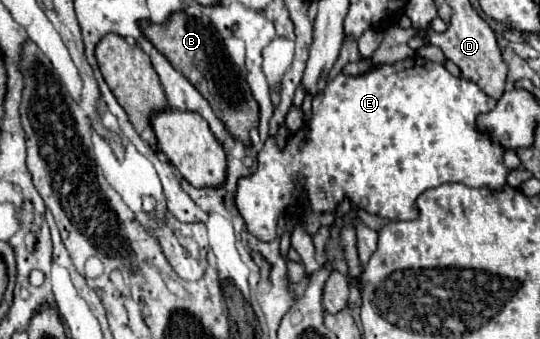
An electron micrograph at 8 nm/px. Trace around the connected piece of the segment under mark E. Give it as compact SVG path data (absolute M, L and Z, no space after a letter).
M418 55L416 57L408 57L404 61L398 61L394 65L376 67L376 69L372 69L366 75L360 75L360 77L338 75L334 81L328 83L328 87L324 89L324 95L314 97L314 101L312 101L312 119L310 119L310 131L308 131L308 135L304 135L304 131L298 131L298 135L294 135L294 137L288 139L284 151L280 151L276 147L276 139L274 137L268 137L264 149L258 155L258 167L256 167L254 175L238 181L236 207L238 207L240 215L244 217L246 227L248 227L248 231L252 235L256 235L260 241L272 241L276 237L276 221L278 221L278 215L284 213L290 205L298 205L300 207L300 197L304 193L308 193L308 197L310 197L312 211L318 211L318 213L334 211L336 205L342 199L350 199L352 205L356 205L358 209L366 209L370 213L376 213L376 215L382 215L382 217L388 217L388 219L394 219L396 221L396 219L418 219L418 207L416 207L418 195L424 193L426 189L434 189L434 187L438 187L442 183L456 181L456 183L462 183L466 187L488 189L488 191L502 191L506 187L506 177L508 177L508 169L506 169L506 165L502 161L502 153L504 151L502 151L502 147L498 143L494 143L490 139L490 135L476 131L476 117L480 113L492 111L494 105L496 105L496 101L492 97L484 95L484 91L480 91L480 87L476 87L476 83L466 81L466 79L460 79L460 77L454 77L444 65L434 63L434 61L426 61L426 59L418 57Z

